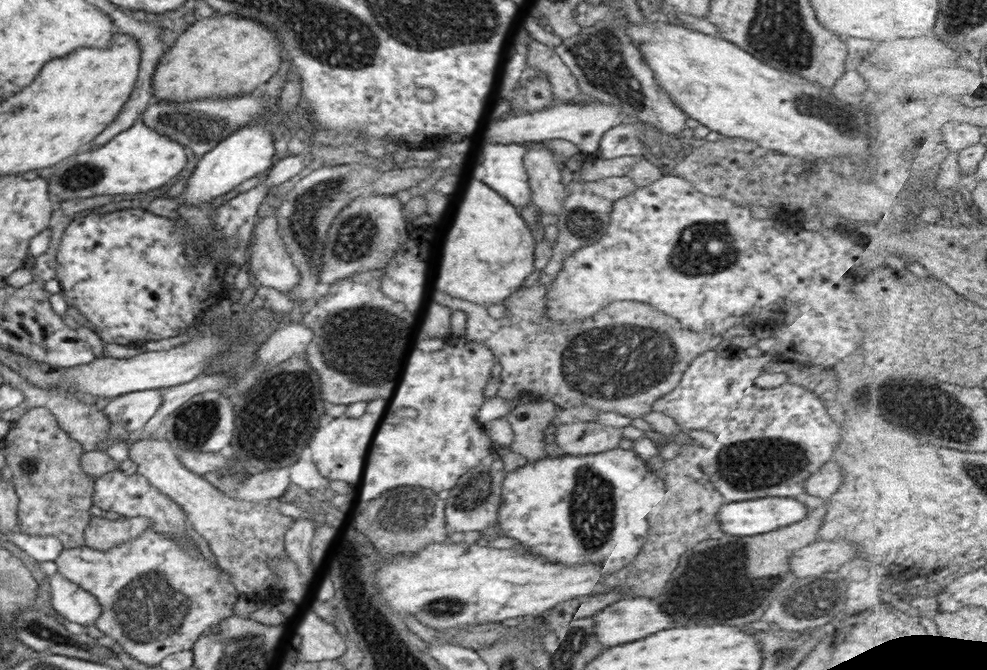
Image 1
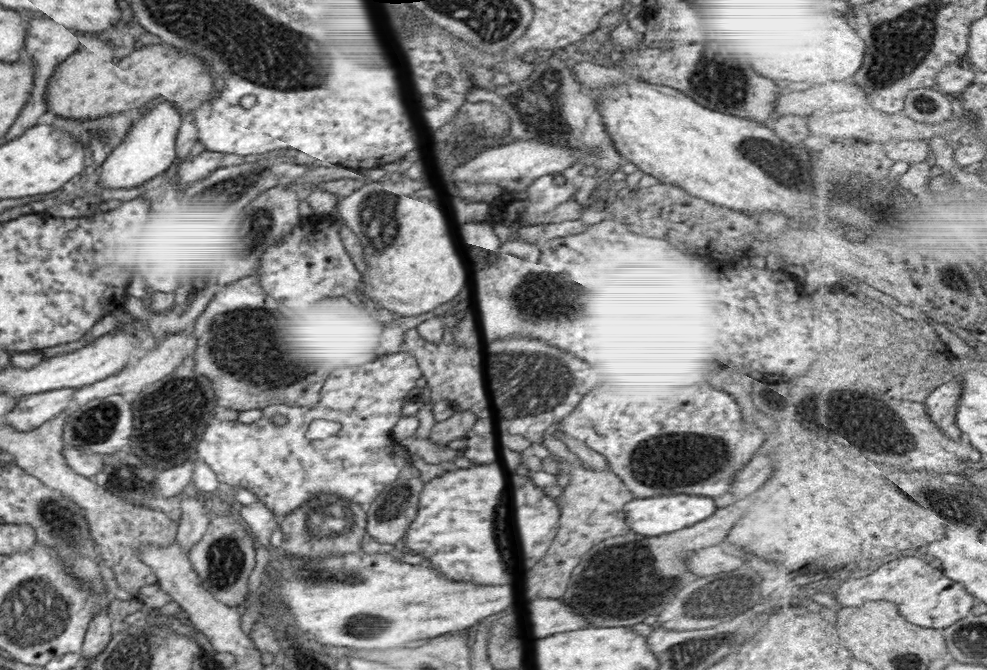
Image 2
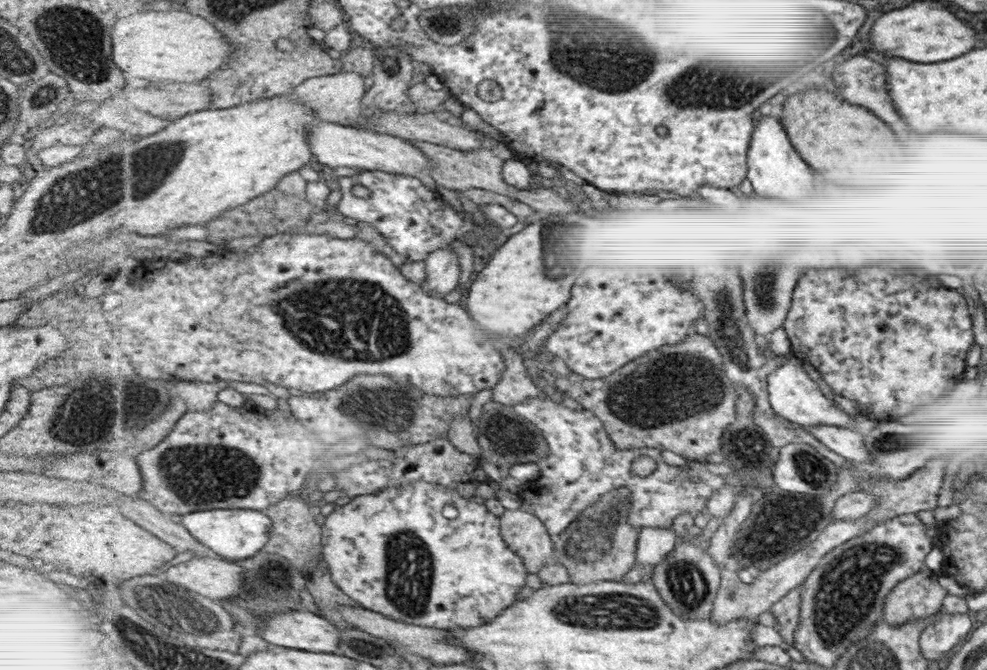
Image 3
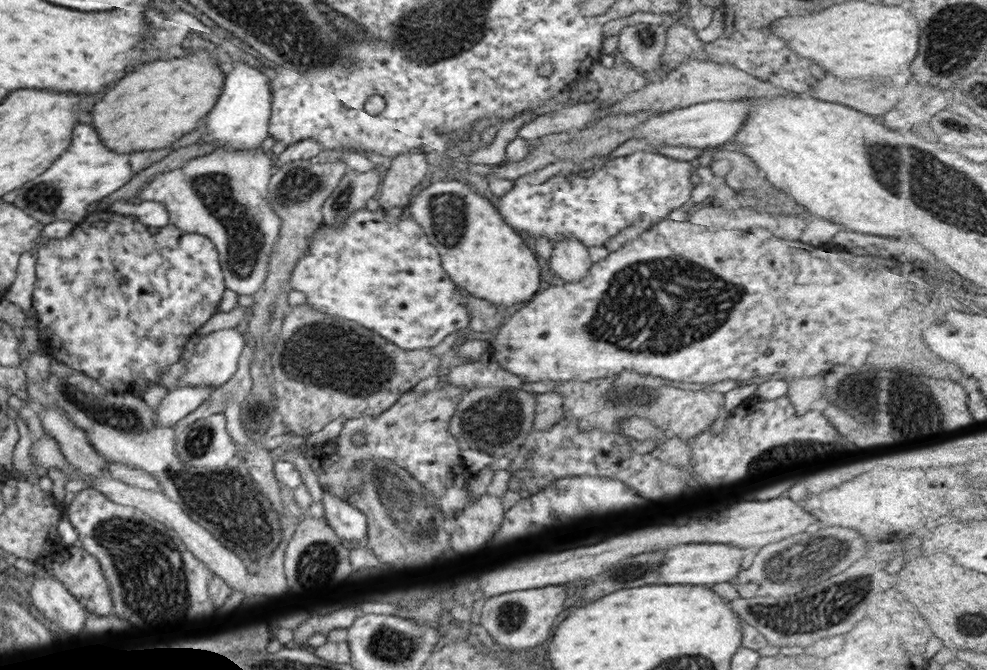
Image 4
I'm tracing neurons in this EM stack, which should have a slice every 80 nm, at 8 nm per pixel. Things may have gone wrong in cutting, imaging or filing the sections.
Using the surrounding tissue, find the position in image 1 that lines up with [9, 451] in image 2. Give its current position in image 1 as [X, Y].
[118, 447]

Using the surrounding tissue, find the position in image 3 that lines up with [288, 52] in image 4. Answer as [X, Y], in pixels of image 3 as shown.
[747, 85]

